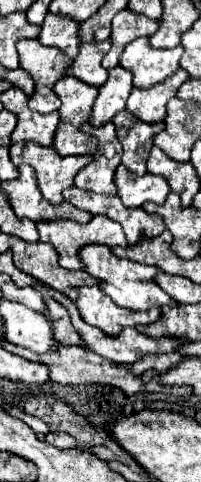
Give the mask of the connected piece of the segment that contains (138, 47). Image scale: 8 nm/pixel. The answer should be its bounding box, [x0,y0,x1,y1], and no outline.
[120,38,182,88]

